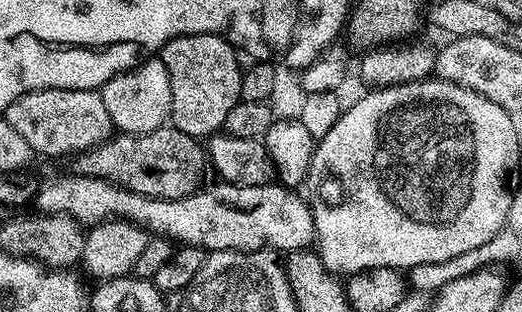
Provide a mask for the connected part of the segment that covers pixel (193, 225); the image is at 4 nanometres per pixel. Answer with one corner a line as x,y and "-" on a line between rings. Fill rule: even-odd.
70,176
59,177
37,189
33,197
34,208
40,213
60,213
72,217
84,227
100,225
102,221
112,219
132,221
146,229
148,234
165,237
172,243
198,245
204,251
290,251
308,248
316,240
310,204
300,194
299,198
294,188
286,185
272,183
245,187
218,183
212,189
203,187
198,193
181,199
157,199
109,183
103,177

